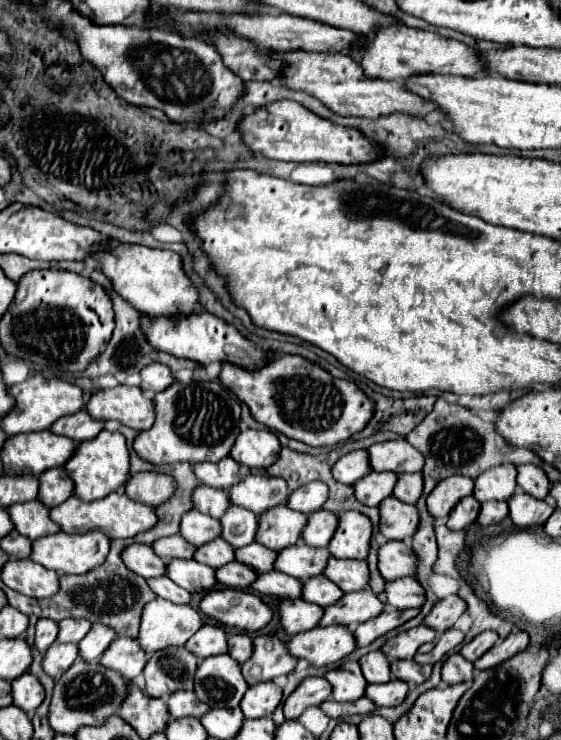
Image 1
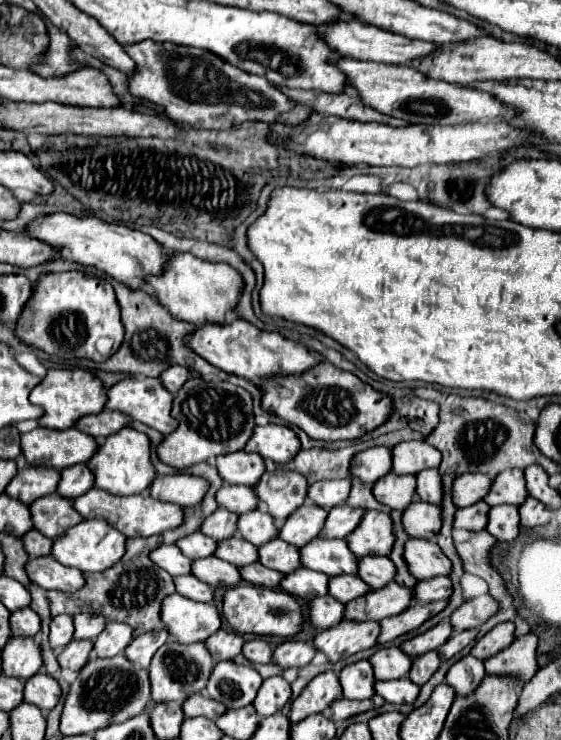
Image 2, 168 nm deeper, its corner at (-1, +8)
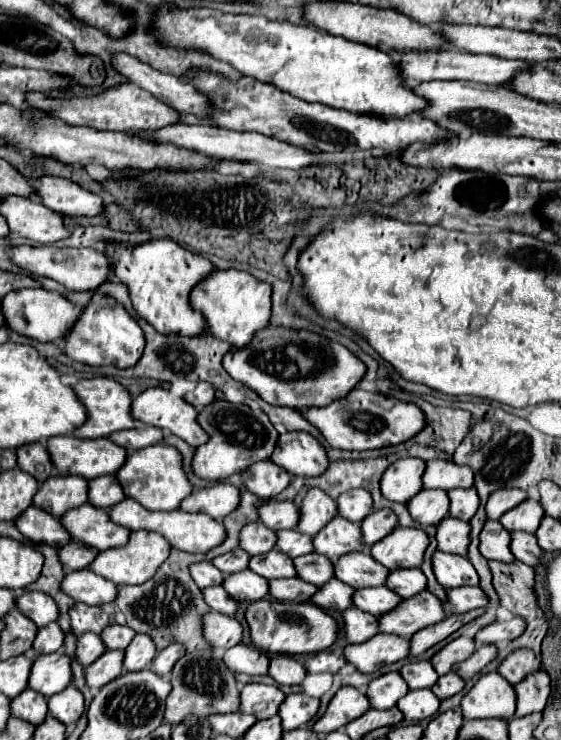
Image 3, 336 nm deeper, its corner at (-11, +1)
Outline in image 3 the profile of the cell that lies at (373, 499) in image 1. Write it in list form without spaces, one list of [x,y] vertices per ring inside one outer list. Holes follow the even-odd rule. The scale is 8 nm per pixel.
[[[423,489],[407,503],[407,507],[411,517],[421,525],[437,527],[439,521],[443,521],[449,515],[447,493],[441,489]]]

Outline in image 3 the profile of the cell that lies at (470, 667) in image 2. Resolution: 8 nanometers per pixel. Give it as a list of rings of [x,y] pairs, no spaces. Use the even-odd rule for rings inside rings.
[[[499,673],[483,675],[461,703],[465,719],[499,717],[511,721],[515,715],[515,689]]]

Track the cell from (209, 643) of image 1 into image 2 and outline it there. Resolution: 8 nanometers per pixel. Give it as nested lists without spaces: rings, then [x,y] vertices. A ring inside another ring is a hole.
[[[217,630],[217,634],[211,634],[205,640],[207,650],[211,652],[213,660],[233,660],[243,646],[243,636],[239,636],[237,632],[229,632],[229,630]]]

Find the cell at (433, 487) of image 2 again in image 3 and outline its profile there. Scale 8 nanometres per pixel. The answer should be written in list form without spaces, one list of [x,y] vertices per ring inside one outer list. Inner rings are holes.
[[[453,489],[449,491],[451,499],[451,517],[461,521],[471,521],[479,509],[479,495],[473,489]]]

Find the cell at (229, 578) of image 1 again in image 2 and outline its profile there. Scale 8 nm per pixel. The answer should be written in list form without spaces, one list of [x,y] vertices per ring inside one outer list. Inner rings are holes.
[[[255,562],[255,566],[243,566],[239,568],[239,574],[245,582],[255,584],[255,586],[265,586],[265,588],[279,588],[279,580],[281,580],[281,572],[265,568],[263,564]]]

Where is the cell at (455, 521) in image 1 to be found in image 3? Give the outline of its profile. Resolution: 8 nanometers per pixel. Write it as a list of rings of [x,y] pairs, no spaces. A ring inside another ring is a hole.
[[[487,521],[483,533],[481,533],[481,555],[491,559],[491,561],[503,561],[503,563],[511,563],[515,557],[509,549],[511,537],[509,531],[503,529],[503,525],[499,521]]]

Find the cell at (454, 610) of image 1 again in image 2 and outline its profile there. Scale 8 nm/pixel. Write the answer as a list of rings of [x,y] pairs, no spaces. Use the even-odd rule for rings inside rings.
[[[477,596],[471,600],[465,600],[453,614],[451,614],[451,626],[453,632],[469,630],[469,628],[479,628],[481,622],[485,622],[491,614],[497,612],[497,602],[489,596]]]

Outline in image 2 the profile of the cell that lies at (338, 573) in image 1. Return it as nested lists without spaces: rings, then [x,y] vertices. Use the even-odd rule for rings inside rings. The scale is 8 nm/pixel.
[[[365,556],[357,562],[357,576],[373,590],[383,588],[395,576],[395,566],[387,556]]]

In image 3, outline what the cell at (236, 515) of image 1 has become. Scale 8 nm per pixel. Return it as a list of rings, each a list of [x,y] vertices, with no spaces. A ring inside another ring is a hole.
[[[295,529],[277,531],[277,549],[287,553],[289,557],[301,557],[305,553],[315,551],[313,549],[313,539],[295,531]]]

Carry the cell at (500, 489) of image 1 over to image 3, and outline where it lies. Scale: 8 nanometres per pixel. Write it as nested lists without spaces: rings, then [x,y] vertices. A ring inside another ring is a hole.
[[[535,499],[523,501],[523,505],[517,505],[515,509],[507,511],[501,517],[501,523],[507,531],[525,531],[525,533],[535,533],[539,529],[541,519],[545,517],[543,507]]]

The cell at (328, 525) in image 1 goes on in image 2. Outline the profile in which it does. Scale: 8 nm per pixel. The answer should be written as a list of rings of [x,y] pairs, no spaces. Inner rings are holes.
[[[347,504],[333,506],[329,510],[329,518],[325,520],[325,530],[321,530],[321,536],[325,538],[345,538],[349,532],[355,530],[363,516],[363,508],[353,508]]]

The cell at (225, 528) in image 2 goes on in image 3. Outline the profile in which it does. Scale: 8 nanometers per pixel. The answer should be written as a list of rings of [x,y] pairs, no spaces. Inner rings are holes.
[[[249,523],[241,529],[241,549],[249,555],[263,555],[275,547],[275,531],[267,529],[263,523]]]

